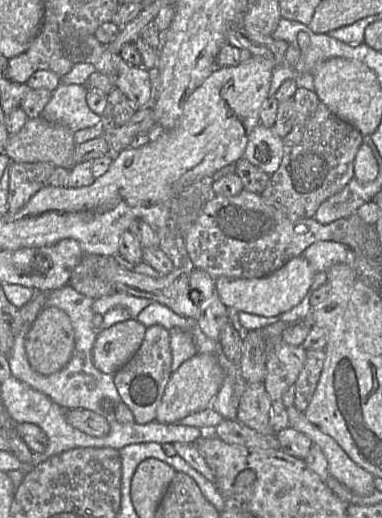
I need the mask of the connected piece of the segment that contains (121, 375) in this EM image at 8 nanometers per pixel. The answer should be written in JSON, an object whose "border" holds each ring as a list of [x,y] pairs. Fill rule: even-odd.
{"border":[[[154,325],[146,329],[142,344],[135,355],[113,375],[121,400],[132,412],[135,423],[155,421],[157,408],[173,373],[171,364],[170,333],[164,327]]]}

